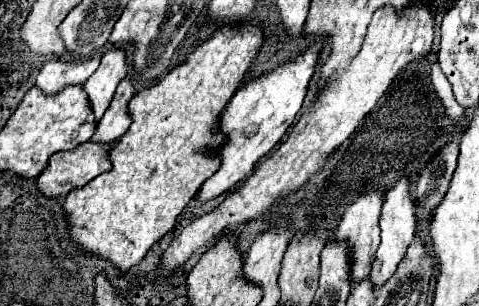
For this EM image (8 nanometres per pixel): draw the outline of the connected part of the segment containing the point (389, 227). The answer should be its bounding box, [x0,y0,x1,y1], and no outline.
[371,178,415,288]

